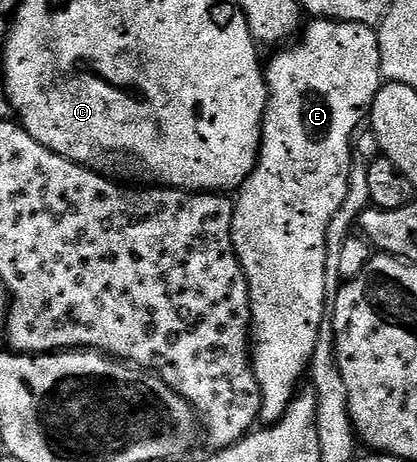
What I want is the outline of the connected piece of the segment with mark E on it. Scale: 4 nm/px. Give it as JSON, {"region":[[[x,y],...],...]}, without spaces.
{"region":[[[314,18],[306,22],[303,27],[301,43],[286,46],[278,50],[278,55],[264,68],[265,81],[269,84],[269,100],[265,111],[265,120],[261,126],[261,152],[257,158],[255,169],[249,174],[248,179],[241,184],[235,195],[233,204],[233,244],[237,260],[241,268],[245,270],[247,285],[249,286],[249,318],[251,320],[251,362],[255,381],[259,385],[261,394],[261,413],[259,416],[262,424],[277,423],[287,413],[291,401],[303,380],[306,378],[311,361],[311,353],[315,353],[315,341],[319,341],[319,329],[327,319],[327,292],[325,290],[325,262],[331,250],[331,244],[325,238],[329,235],[329,226],[333,218],[341,211],[341,206],[349,199],[349,174],[353,171],[353,159],[355,160],[354,136],[358,134],[361,119],[366,118],[367,112],[372,108],[375,97],[379,93],[383,82],[381,74],[381,58],[379,57],[379,41],[377,31],[362,23],[340,23],[334,19]]]}

